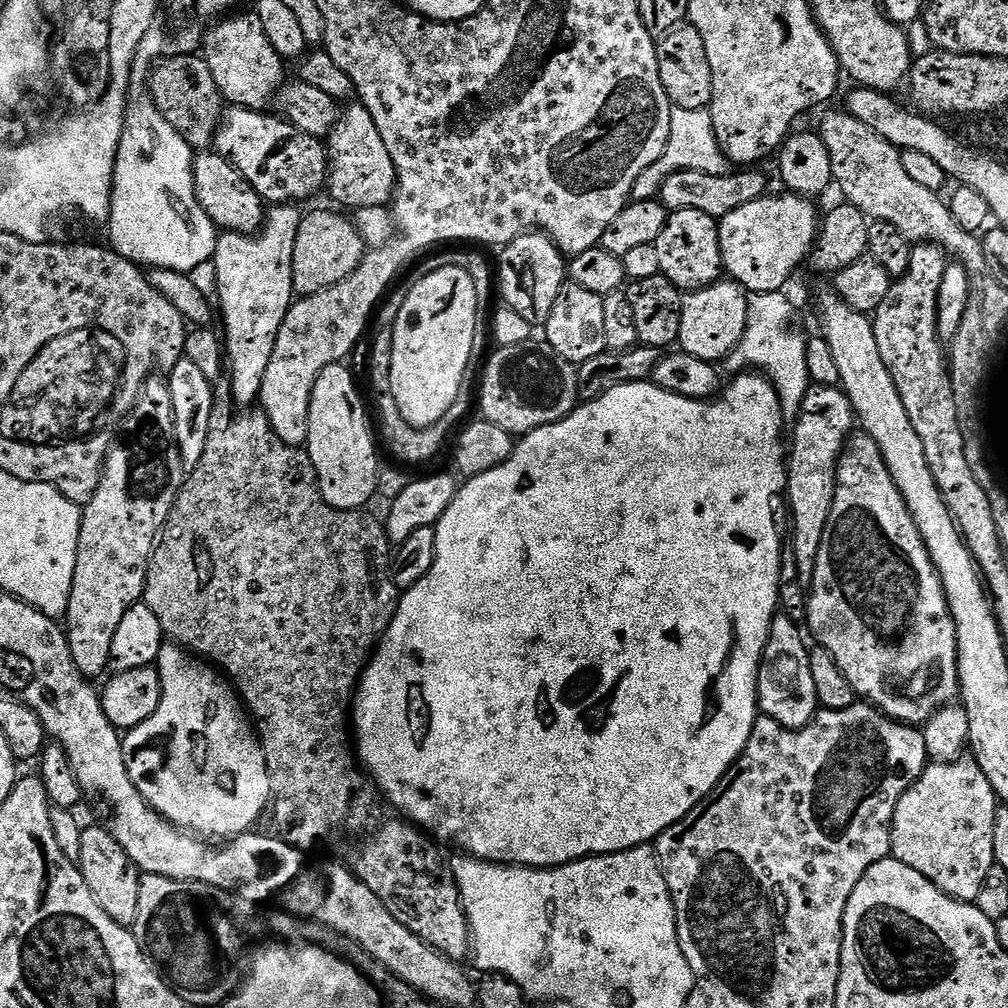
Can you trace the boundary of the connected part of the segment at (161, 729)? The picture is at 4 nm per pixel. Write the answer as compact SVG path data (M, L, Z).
M165 642L160 647L160 653L158 654L154 667L160 679L158 710L154 710L154 714L150 714L150 718L146 718L146 722L127 729L126 735L123 737L126 770L130 774L130 782L134 782L134 786L138 786L142 798L146 798L146 802L159 816L165 816L177 828L183 828L193 834L199 834L204 838L217 836L220 839L217 841L220 842L227 842L233 836L241 836L243 832L255 829L257 827L256 819L263 812L265 815L266 809L269 807L272 799L270 774L266 766L266 754L264 753L263 746L260 744L259 735L235 687L211 663L205 662L201 657L189 652L188 649L181 648L179 644L173 644L171 642Z

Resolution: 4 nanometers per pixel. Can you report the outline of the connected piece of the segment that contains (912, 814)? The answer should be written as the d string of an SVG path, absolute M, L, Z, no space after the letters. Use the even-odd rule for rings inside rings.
M961 758L953 764L929 763L924 773L902 794L898 810L894 810L891 855L922 874L938 891L955 900L974 902L983 888L987 872L995 865L994 822L998 801L996 791L986 782L986 774L971 758Z

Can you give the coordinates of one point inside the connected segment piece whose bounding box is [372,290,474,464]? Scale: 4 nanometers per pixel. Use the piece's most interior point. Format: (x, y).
(411, 445)

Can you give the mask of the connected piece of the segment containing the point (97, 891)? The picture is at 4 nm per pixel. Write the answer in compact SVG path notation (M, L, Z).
M107 827L84 828L78 867L86 886L90 886L90 894L94 894L94 902L98 902L98 906L102 906L102 910L118 922L118 926L131 929L138 918L138 890L142 873Z

